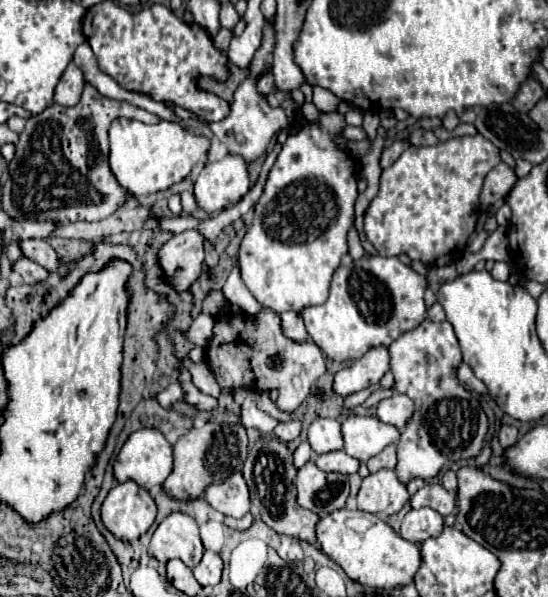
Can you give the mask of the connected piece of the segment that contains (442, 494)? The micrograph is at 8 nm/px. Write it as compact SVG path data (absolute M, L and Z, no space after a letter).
M426 483L416 495L412 495L410 503L412 503L414 509L432 507L442 517L446 517L456 509L456 495L446 491L440 483Z

